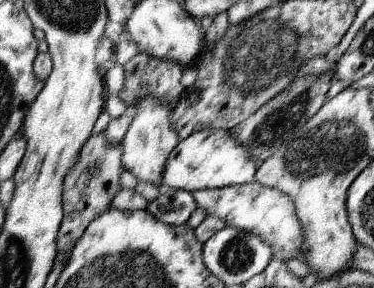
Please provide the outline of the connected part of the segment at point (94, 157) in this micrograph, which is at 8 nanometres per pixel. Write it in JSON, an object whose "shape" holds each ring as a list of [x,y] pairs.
{"shape":[[[104,130],[94,138],[90,138],[84,146],[82,151],[78,154],[78,162],[74,164],[74,168],[66,174],[64,191],[62,192],[62,198],[64,198],[64,212],[65,219],[62,220],[61,232],[58,232],[58,253],[62,252],[65,257],[65,264],[63,268],[66,268],[68,259],[75,247],[77,241],[83,236],[88,225],[99,215],[104,214],[106,210],[110,210],[110,202],[112,198],[116,196],[116,192],[122,188],[120,184],[121,175],[124,174],[124,164],[122,164],[122,142],[118,144],[110,144],[106,138],[104,138]]]}

